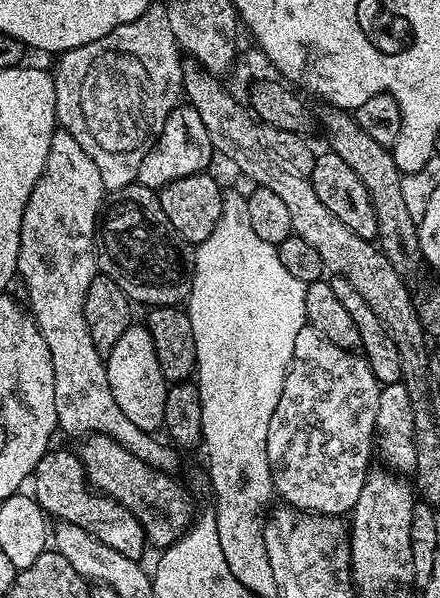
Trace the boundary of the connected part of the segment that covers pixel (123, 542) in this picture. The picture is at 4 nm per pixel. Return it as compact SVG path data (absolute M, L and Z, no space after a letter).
M73 450L47 451L46 456L36 465L32 476L33 483L32 495L47 516L55 515L55 520L80 525L80 529L88 529L88 533L104 541L104 545L116 549L116 553L124 553L124 557L141 560L142 554L148 551L146 534L140 521L132 517L132 513L128 513L124 505L91 488L86 481L86 471Z

